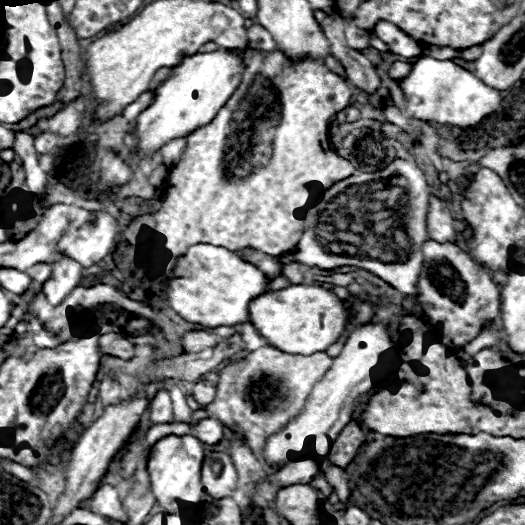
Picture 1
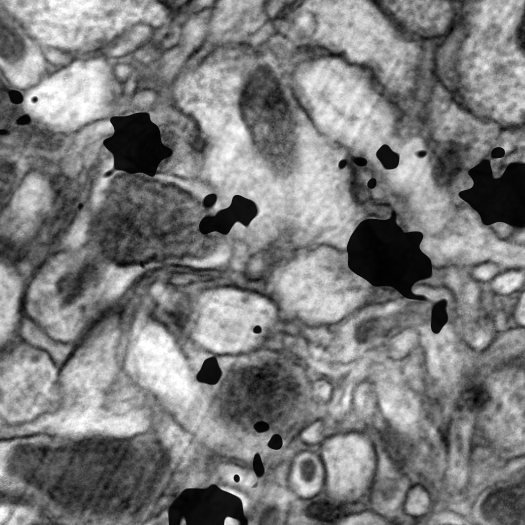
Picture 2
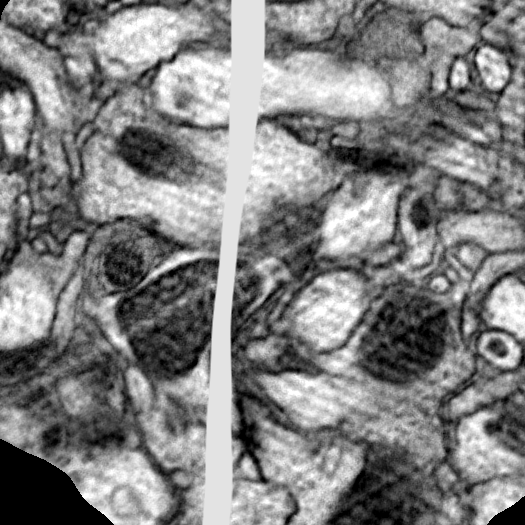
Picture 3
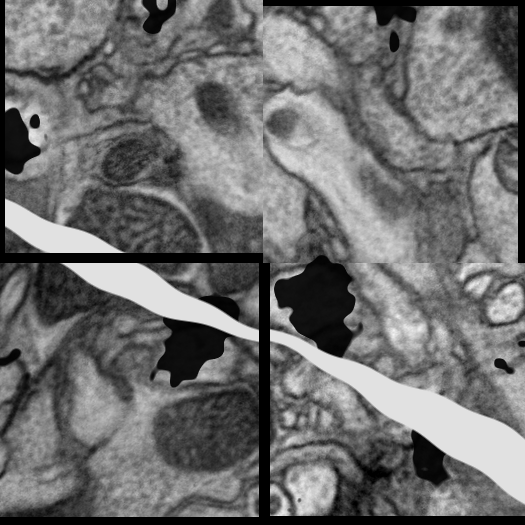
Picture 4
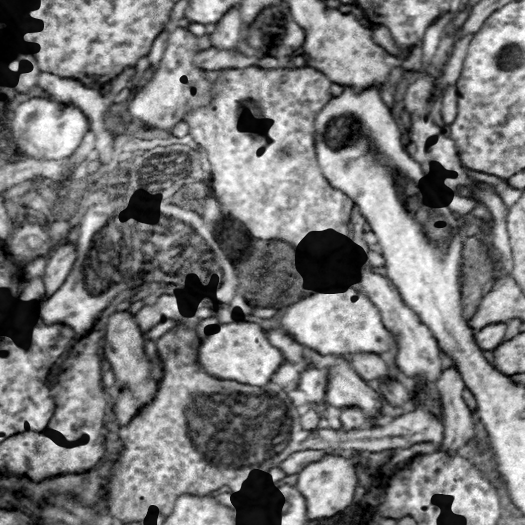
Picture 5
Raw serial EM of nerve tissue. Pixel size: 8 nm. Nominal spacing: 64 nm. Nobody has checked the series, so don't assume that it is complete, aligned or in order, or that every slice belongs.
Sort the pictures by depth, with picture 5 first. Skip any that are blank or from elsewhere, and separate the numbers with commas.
5, 4, 3, 2, 1

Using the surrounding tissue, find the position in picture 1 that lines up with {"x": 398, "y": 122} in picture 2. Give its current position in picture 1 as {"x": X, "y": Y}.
{"x": 126, "y": 122}

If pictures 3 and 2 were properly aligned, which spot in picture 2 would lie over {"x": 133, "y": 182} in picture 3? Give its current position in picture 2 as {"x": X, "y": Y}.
{"x": 228, "y": 104}

